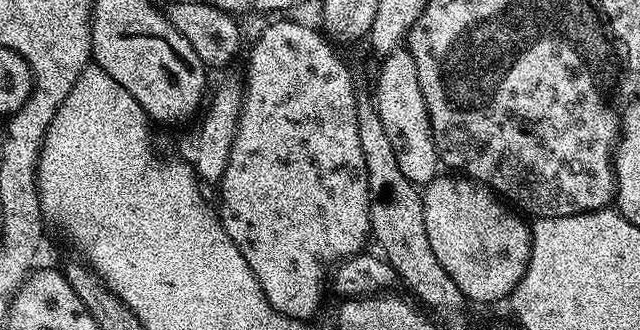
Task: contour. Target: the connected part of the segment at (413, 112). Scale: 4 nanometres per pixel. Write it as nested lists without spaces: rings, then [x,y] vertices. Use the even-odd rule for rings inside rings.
[[[408,48],[393,50],[384,55],[380,62],[381,71],[377,74],[375,89],[379,120],[383,120],[383,129],[391,139],[395,161],[403,171],[403,176],[407,176],[407,180],[411,180],[414,186],[424,188],[432,178],[438,177],[439,159],[427,104],[423,100],[423,88],[419,88],[419,68],[415,68],[415,60]]]

